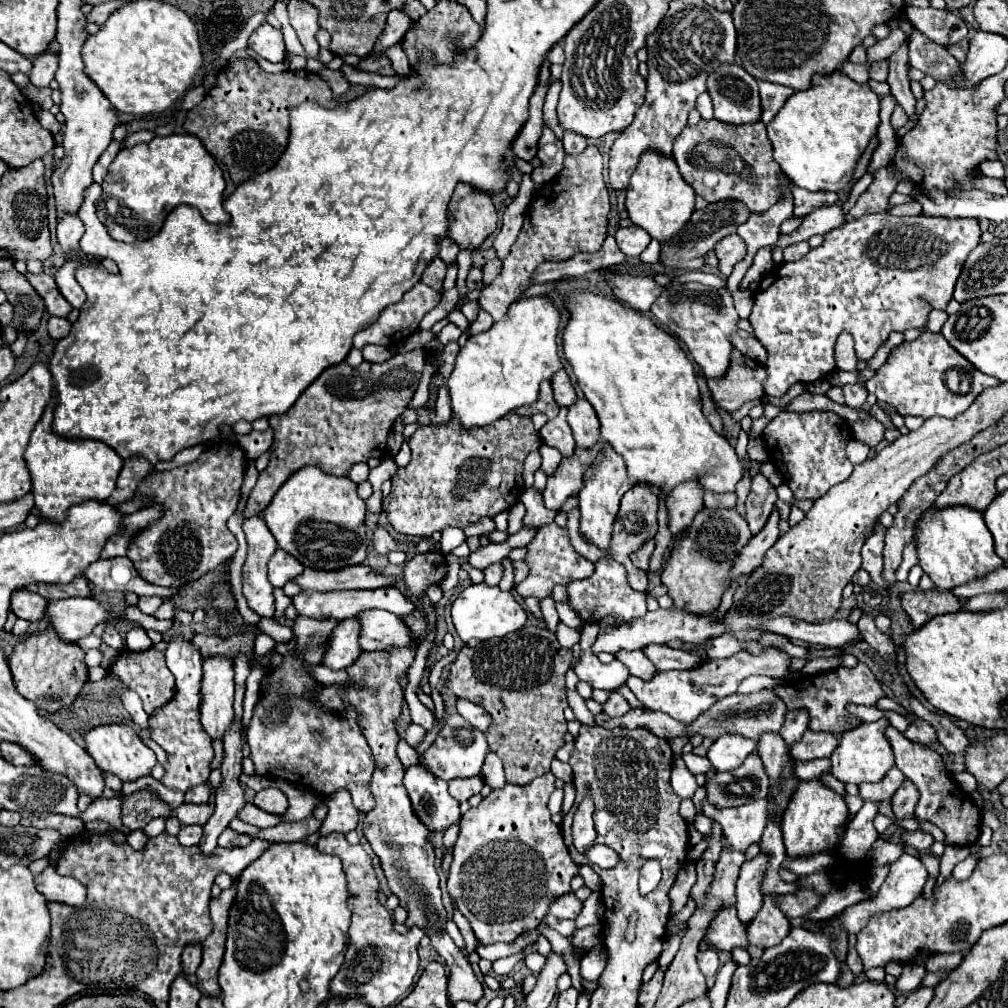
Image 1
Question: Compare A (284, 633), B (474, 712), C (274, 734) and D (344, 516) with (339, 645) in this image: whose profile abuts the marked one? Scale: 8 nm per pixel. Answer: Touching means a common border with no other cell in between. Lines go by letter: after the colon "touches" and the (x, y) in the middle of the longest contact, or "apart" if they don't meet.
A: apart
B: apart
C: touches (329, 643)
D: apart

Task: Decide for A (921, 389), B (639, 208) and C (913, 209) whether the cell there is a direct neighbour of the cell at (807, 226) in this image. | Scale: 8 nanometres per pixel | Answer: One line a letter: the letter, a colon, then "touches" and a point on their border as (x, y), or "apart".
A: apart
B: apart
C: apart

